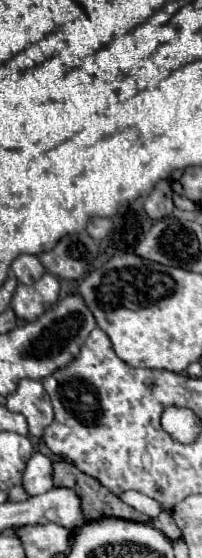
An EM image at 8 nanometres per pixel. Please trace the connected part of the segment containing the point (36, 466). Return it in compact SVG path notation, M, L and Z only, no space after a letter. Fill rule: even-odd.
M34 453L30 461L26 463L22 483L24 483L26 495L30 497L50 491L52 489L52 461L42 453Z

